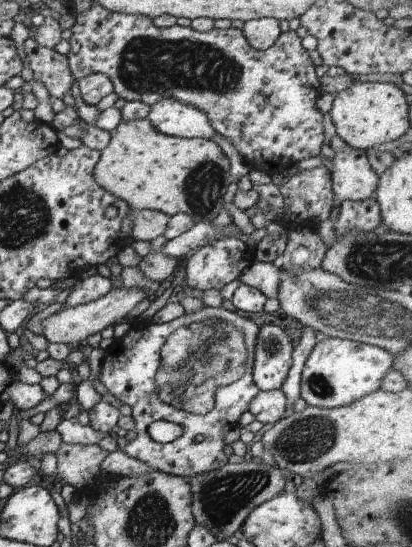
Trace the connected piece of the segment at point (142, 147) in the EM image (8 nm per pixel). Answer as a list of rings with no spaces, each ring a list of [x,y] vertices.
[[[149,119],[121,121],[111,132],[110,142],[101,152],[99,162],[94,168],[94,179],[116,197],[123,199],[131,209],[140,211],[153,209],[169,216],[188,214],[194,223],[213,221],[224,208],[225,202],[232,202],[236,185],[231,178],[230,162],[221,147],[211,139],[182,139],[164,135],[156,131]]]

